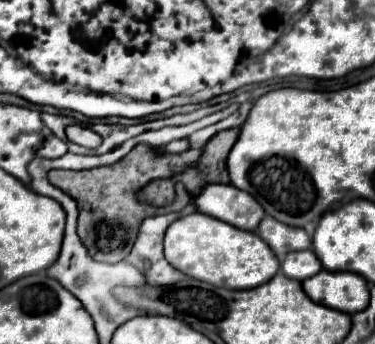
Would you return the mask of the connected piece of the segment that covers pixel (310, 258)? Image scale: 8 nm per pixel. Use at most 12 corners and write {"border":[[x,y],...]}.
{"border":[[311,249],[289,253],[281,273],[305,281],[321,271]]}

